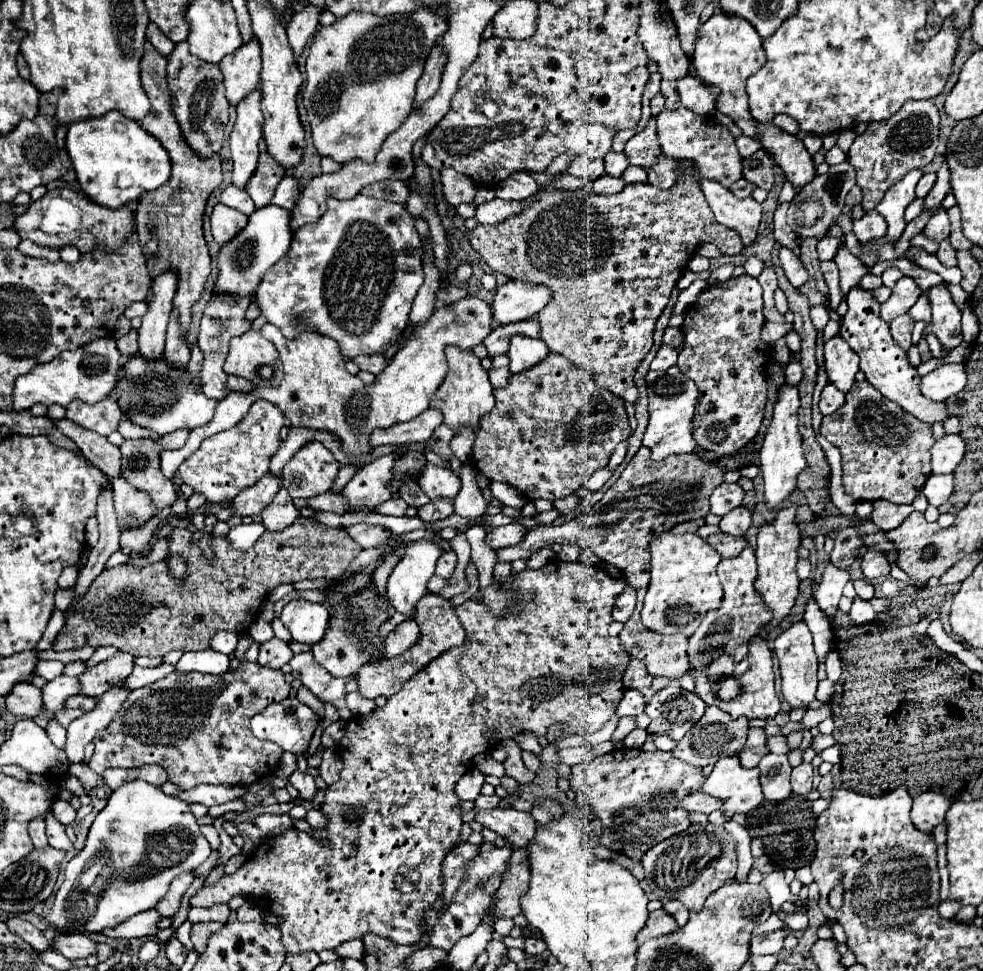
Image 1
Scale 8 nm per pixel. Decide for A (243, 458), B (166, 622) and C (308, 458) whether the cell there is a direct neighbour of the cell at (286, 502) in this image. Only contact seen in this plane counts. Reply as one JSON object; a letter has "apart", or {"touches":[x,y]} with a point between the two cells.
{"A":"apart","B":{"touches":[286,527]},"C":{"touches":[287,492]}}

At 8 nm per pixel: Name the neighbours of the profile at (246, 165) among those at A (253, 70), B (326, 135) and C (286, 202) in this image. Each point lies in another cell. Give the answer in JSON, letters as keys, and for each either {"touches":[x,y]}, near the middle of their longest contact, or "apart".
{"A":{"touches":[246,97]},"B":"apart","C":"apart"}

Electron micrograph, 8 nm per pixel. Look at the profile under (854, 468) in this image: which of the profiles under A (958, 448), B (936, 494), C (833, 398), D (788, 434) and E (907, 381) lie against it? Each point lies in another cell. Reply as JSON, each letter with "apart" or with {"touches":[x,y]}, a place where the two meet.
{"A":{"touches":[930,456]},"B":{"touches":[925,482]},"C":{"touches":[839,408]},"D":"apart","E":{"touches":[896,403]}}

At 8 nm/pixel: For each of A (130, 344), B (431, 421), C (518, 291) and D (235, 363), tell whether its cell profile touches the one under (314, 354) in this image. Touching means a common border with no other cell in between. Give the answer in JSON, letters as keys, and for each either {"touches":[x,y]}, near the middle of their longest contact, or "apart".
{"A":"apart","B":{"touches":[393,425]},"C":{"touches":[492,314]},"D":{"touches":[279,359]}}

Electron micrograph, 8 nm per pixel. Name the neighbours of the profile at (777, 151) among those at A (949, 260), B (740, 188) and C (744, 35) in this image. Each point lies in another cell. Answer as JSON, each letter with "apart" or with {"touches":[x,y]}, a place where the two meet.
{"A":"apart","B":"apart","C":{"touches":[756,129]}}

